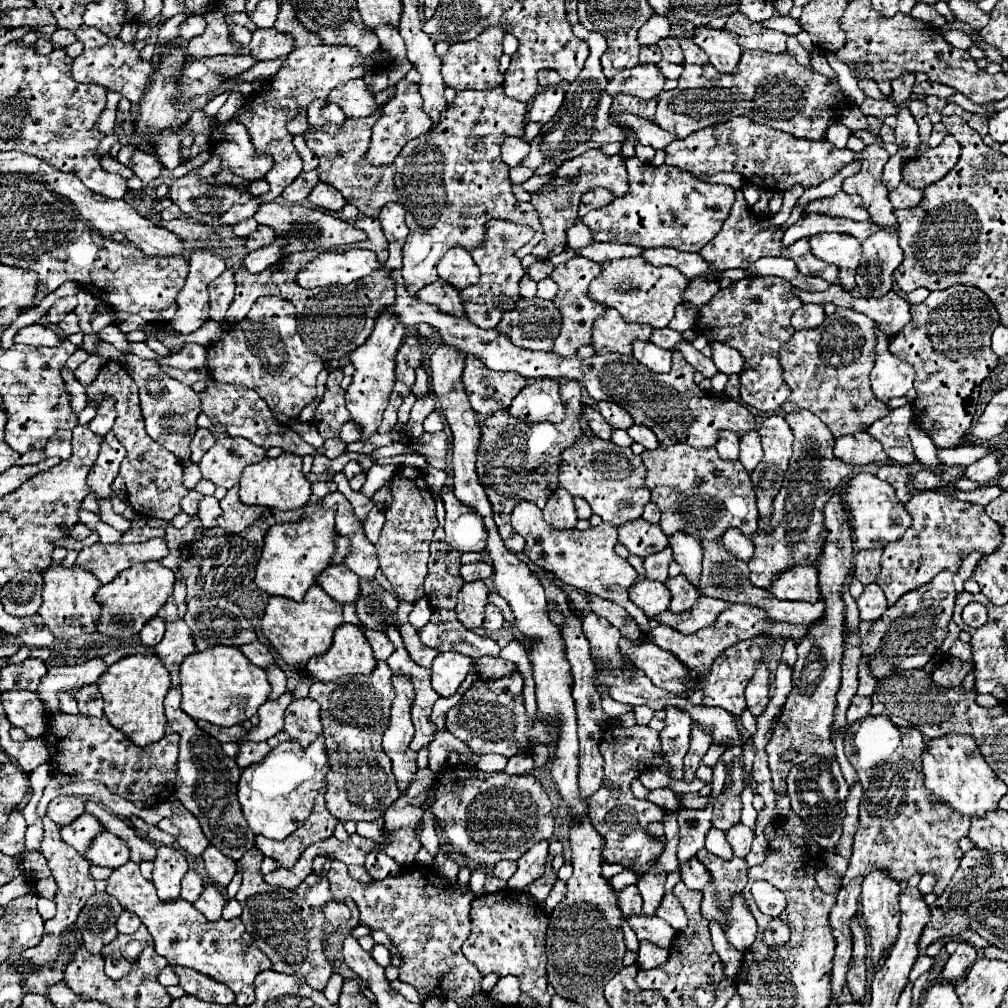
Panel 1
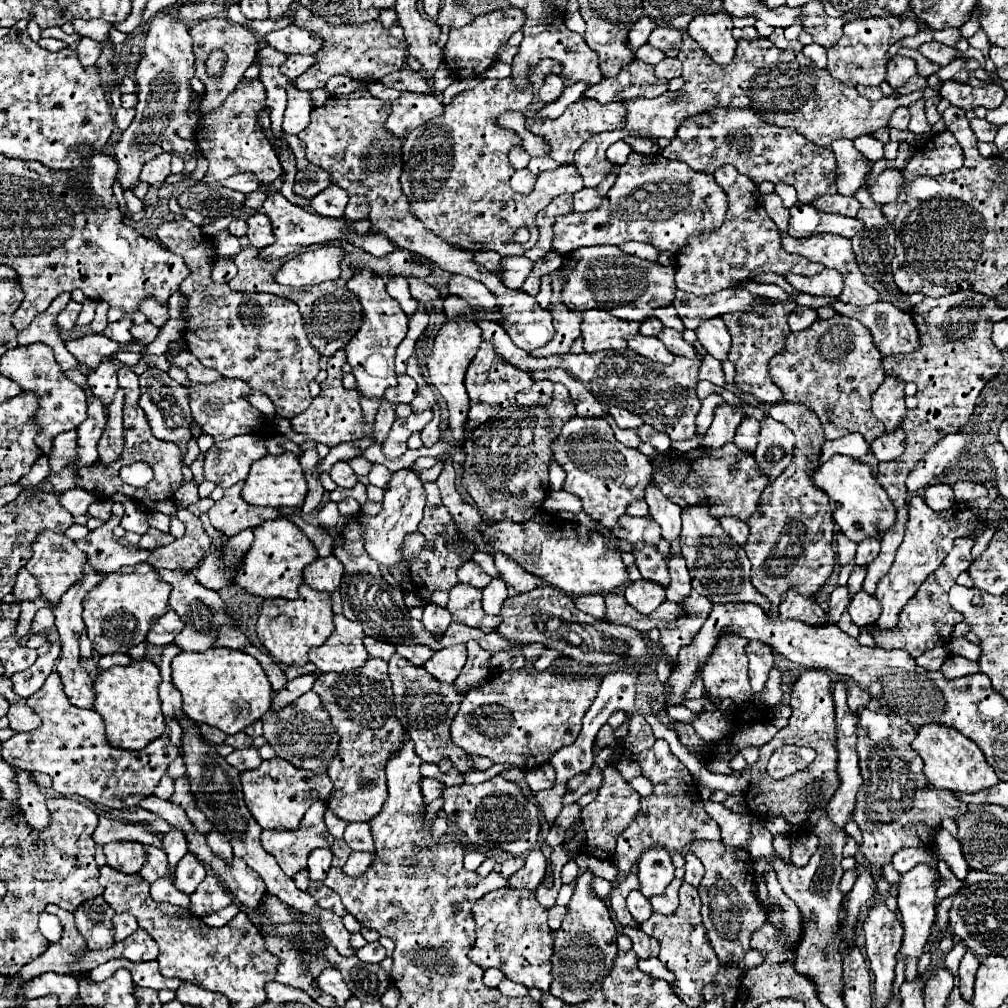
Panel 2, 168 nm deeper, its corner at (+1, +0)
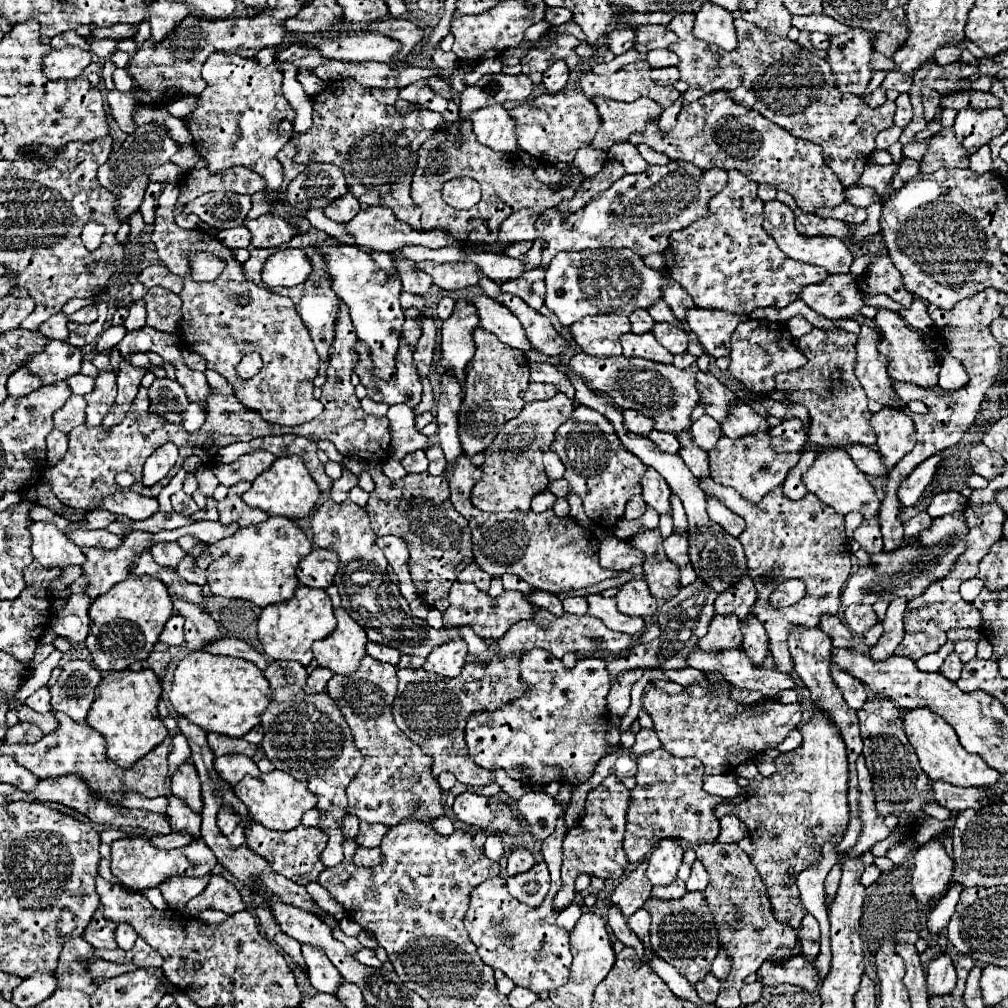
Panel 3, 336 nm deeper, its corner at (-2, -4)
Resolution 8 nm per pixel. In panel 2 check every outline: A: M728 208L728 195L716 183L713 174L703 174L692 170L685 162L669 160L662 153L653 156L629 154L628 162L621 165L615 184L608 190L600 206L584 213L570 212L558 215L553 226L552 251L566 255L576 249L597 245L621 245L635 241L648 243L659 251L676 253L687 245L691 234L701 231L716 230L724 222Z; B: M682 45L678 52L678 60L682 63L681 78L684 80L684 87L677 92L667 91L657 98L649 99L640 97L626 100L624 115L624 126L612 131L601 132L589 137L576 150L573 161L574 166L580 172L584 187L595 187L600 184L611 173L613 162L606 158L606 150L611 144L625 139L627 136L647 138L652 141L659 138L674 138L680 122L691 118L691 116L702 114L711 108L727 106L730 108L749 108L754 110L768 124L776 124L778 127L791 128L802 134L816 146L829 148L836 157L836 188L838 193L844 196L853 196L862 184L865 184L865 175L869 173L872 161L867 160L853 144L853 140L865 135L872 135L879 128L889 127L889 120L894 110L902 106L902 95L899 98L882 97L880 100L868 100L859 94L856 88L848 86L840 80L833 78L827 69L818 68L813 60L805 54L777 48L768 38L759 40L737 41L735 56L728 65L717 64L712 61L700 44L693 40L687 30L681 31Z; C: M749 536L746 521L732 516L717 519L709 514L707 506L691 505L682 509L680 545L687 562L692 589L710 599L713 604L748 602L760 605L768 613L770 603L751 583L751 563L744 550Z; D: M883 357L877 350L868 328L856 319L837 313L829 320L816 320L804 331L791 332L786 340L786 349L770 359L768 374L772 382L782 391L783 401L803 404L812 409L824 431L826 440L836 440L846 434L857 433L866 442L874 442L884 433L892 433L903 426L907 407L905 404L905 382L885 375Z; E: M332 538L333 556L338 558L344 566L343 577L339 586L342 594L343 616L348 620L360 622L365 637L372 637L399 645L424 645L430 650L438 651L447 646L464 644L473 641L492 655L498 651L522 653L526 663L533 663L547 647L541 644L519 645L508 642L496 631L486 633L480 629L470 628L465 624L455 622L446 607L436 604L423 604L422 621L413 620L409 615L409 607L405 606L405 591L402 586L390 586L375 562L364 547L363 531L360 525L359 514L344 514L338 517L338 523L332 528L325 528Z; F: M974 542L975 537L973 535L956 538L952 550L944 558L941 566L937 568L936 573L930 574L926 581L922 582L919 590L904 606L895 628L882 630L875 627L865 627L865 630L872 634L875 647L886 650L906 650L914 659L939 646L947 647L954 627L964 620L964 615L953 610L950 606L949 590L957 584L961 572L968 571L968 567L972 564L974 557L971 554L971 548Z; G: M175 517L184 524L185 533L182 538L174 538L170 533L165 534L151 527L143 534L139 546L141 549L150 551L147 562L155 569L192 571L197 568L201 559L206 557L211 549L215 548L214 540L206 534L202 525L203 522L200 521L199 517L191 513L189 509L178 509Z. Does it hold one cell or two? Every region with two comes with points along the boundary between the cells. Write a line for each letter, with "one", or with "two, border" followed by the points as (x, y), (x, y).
A: one
B: two, border (852, 141), (846, 138), (835, 139), (830, 144), (831, 148)
C: two, border (719, 519), (721, 528), (742, 547)
D: two, border (886, 375), (870, 396), (871, 411), (881, 421), (886, 432)
E: two, border (452, 620), (443, 634), (438, 637), (426, 629), (422, 621)
F: one
G: two, border (177, 539), (163, 545), (150, 551)

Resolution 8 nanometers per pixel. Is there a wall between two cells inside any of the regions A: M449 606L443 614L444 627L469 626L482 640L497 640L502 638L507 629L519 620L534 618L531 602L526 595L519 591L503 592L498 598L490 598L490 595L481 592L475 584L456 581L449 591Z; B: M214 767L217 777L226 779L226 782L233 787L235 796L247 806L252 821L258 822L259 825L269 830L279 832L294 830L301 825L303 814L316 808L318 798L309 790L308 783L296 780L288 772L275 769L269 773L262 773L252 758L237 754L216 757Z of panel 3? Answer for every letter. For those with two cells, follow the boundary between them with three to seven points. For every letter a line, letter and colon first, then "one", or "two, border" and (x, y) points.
A: one
B: two, border (261, 773), (257, 776), (245, 775), (234, 787)

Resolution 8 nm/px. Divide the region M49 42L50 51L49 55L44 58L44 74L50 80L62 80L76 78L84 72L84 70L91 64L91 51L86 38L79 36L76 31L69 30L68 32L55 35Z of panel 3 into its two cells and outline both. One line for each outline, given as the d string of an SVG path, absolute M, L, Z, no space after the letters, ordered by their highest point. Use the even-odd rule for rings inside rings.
M73 30L55 35L54 38L51 38L50 40L51 41L48 45L52 48L52 50L76 47L90 51L90 46L87 43L86 38L79 36L79 34Z
M76 47L52 50L44 58L44 74L50 80L76 78L91 64L91 53Z

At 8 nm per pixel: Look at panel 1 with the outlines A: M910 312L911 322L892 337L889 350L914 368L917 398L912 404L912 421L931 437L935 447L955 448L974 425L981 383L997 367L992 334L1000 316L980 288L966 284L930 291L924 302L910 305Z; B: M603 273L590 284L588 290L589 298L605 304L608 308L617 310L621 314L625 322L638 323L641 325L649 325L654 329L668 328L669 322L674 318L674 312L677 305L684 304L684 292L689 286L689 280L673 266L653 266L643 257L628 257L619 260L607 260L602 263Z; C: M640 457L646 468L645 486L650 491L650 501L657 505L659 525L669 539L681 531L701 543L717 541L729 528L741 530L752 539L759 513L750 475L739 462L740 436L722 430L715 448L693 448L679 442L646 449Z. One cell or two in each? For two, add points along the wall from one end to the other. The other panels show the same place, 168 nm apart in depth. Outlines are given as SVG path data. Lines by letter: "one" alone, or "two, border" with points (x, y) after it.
A: one
B: one
C: two, border (715, 448), (720, 457), (738, 460)

